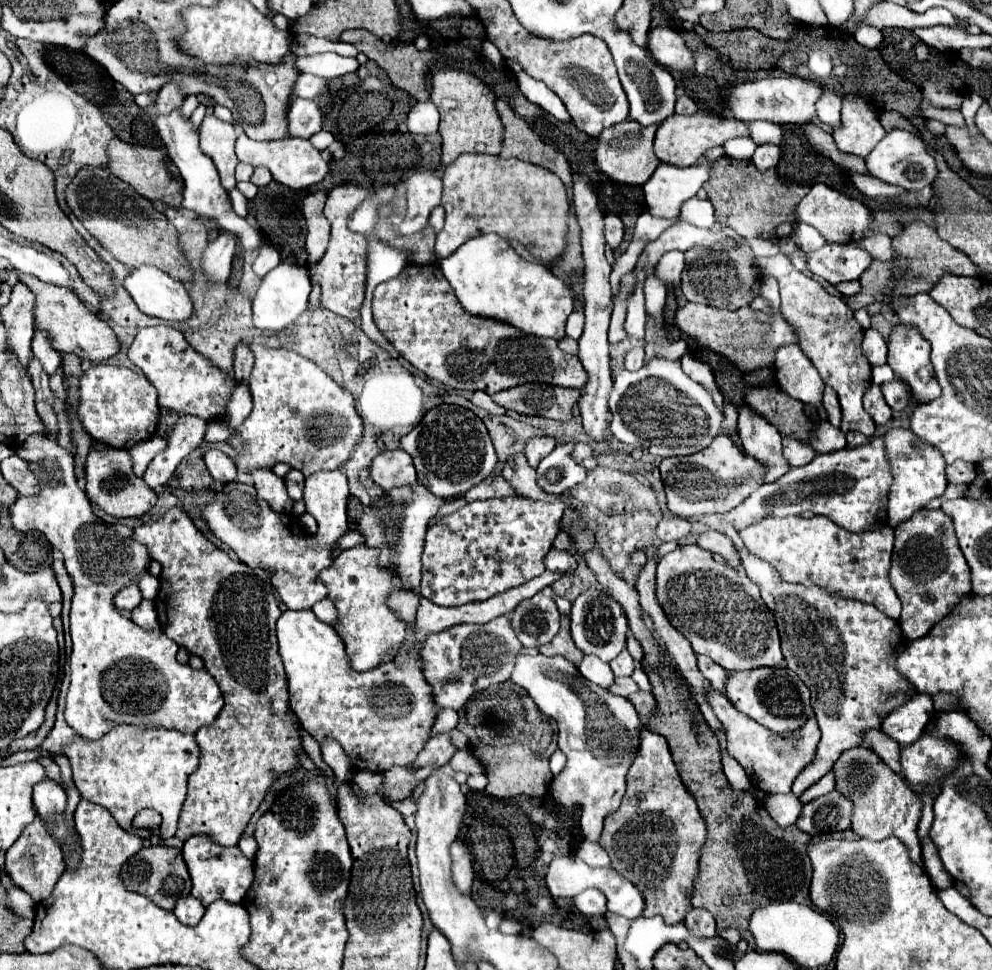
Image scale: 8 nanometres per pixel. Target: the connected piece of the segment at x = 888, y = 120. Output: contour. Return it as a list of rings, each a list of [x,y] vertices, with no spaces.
[[[881,111],[879,113],[879,123],[883,125],[885,131],[893,131],[893,129],[905,129],[905,131],[915,131],[915,135],[919,135],[917,127],[911,125],[909,119],[905,119],[899,111]]]

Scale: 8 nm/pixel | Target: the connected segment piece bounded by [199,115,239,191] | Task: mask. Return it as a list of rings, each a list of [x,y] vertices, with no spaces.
[[[207,115],[199,127],[201,151],[205,155],[211,155],[211,161],[219,171],[221,185],[227,191],[235,187],[235,165],[239,163],[233,151],[235,139],[235,127],[219,121],[215,115]]]

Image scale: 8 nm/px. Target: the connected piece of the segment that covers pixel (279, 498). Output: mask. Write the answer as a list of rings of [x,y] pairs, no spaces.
[[[271,469],[253,471],[253,481],[255,481],[257,495],[265,499],[269,507],[273,507],[273,511],[285,513],[285,515],[293,513],[293,499],[289,499],[285,491],[285,483]]]

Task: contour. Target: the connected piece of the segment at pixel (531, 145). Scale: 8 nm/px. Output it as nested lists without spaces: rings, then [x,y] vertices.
[[[497,99],[497,111],[505,125],[501,157],[517,157],[553,171],[565,183],[571,199],[571,169],[565,155],[535,135],[525,119],[517,117],[503,99]]]

